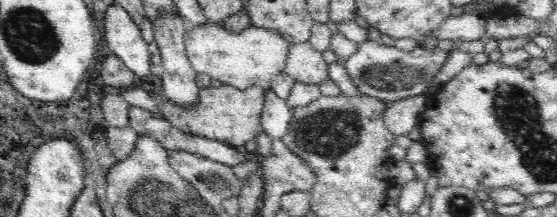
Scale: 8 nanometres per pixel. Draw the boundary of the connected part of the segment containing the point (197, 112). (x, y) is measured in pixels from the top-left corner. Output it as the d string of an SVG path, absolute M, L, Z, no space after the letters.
M222 84L220 87L208 86L200 89L198 93L198 101L192 105L192 107L180 107L165 99L164 101L157 100L159 95L154 92L150 92L150 95L154 97L154 100L158 102L162 115L170 121L170 123L176 126L178 129L192 135L198 135L205 137L206 139L217 139L223 141L225 144L232 147L242 148L247 141L256 140L257 134L263 131L261 126L261 115L263 111L264 99L266 99L266 85L250 86L248 89L236 89L232 85Z

